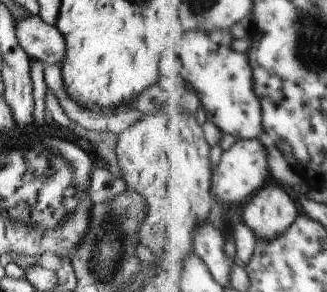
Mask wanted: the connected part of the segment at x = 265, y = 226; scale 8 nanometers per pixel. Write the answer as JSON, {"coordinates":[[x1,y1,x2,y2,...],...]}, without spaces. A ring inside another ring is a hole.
{"coordinates":[[273,181,255,193,240,211,243,222,253,233,272,240,283,236,300,215,291,195]]}

